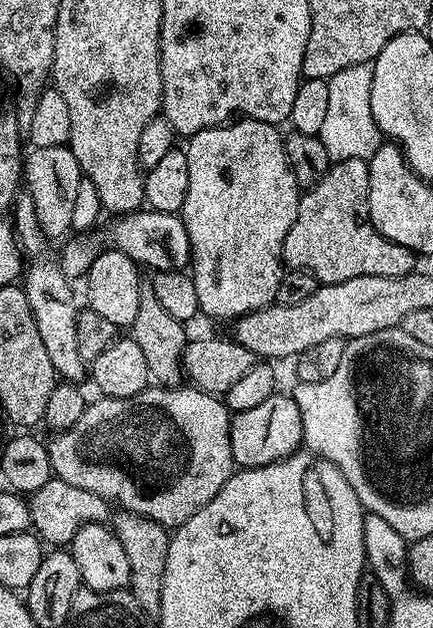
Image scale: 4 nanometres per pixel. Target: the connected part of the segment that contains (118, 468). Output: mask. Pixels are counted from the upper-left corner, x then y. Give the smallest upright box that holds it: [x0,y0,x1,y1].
[47,387,234,531]

